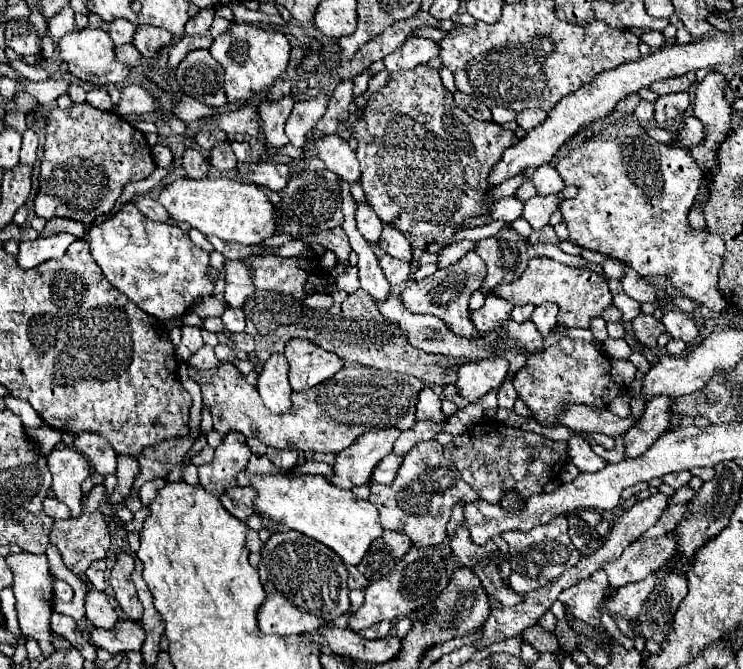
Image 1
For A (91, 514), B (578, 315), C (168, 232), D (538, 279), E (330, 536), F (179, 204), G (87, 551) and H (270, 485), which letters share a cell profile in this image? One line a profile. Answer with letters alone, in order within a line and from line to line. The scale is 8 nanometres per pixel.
A G
B D
C
E H
F

